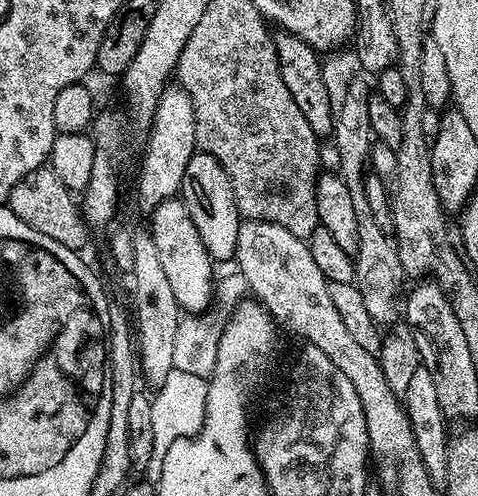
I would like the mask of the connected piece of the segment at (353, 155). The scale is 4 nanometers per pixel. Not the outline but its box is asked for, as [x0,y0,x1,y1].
[322,47,405,327]

